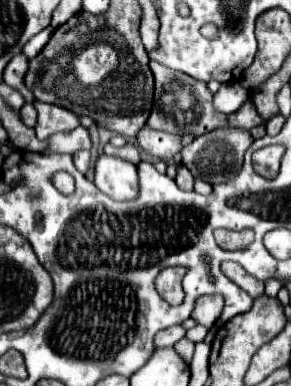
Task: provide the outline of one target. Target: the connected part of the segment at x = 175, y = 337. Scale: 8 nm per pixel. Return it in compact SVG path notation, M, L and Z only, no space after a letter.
M172 326L172 328L164 328L154 336L154 346L156 348L170 348L174 346L182 336L184 336L184 328L182 326Z

